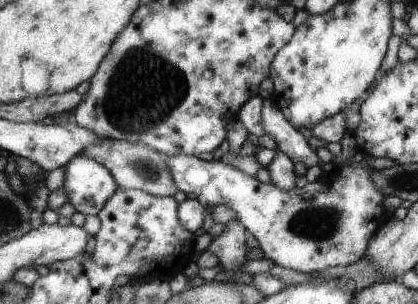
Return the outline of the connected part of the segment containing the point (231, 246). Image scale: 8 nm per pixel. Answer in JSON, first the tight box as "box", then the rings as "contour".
{"box":[205,218,247,275],"contour":[[[236,218],[227,223],[228,229],[215,237],[213,243],[205,250],[218,256],[223,271],[230,275],[237,274],[247,262],[247,242],[245,229]]]}

